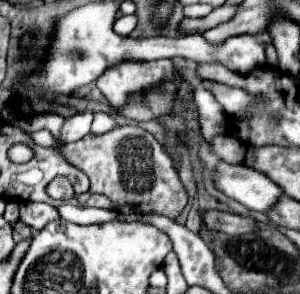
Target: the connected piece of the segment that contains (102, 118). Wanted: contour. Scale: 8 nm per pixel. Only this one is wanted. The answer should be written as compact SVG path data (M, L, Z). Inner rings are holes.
M97 112L95 118L93 118L93 124L91 124L91 134L99 136L99 134L109 132L109 130L115 128L115 126L117 126L117 124L115 124L115 118L113 118L111 114L107 114L107 112Z

